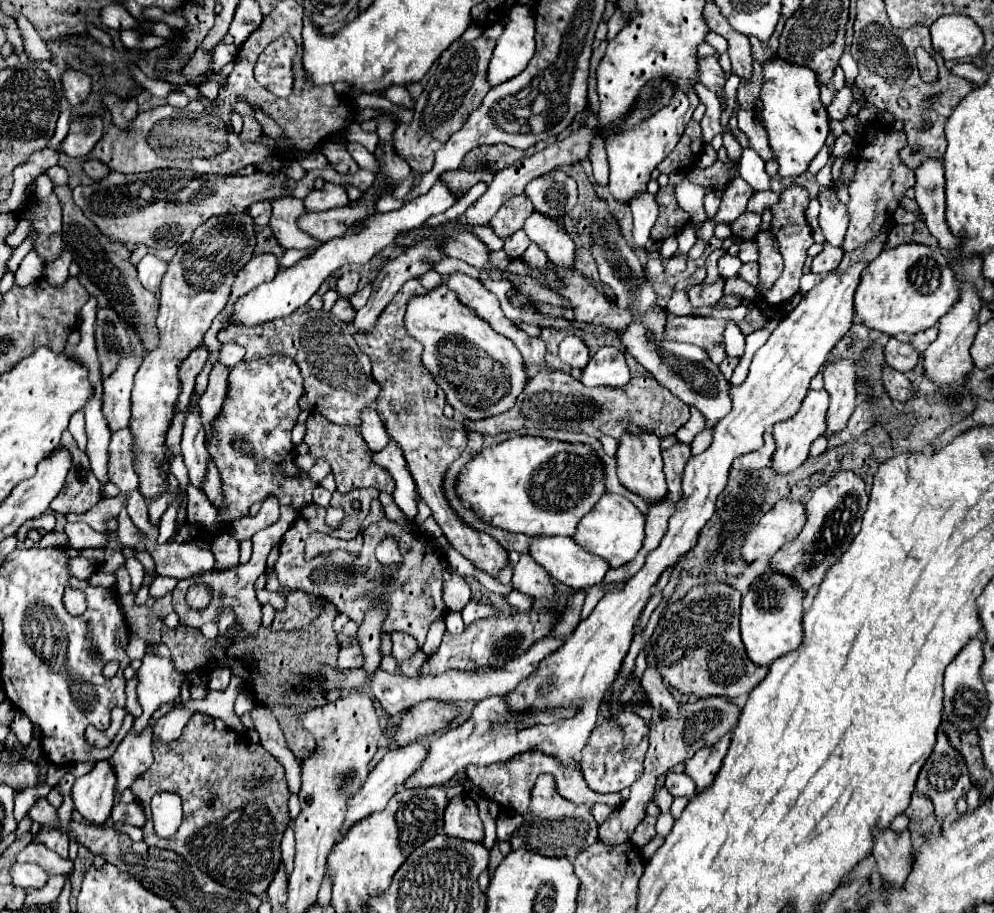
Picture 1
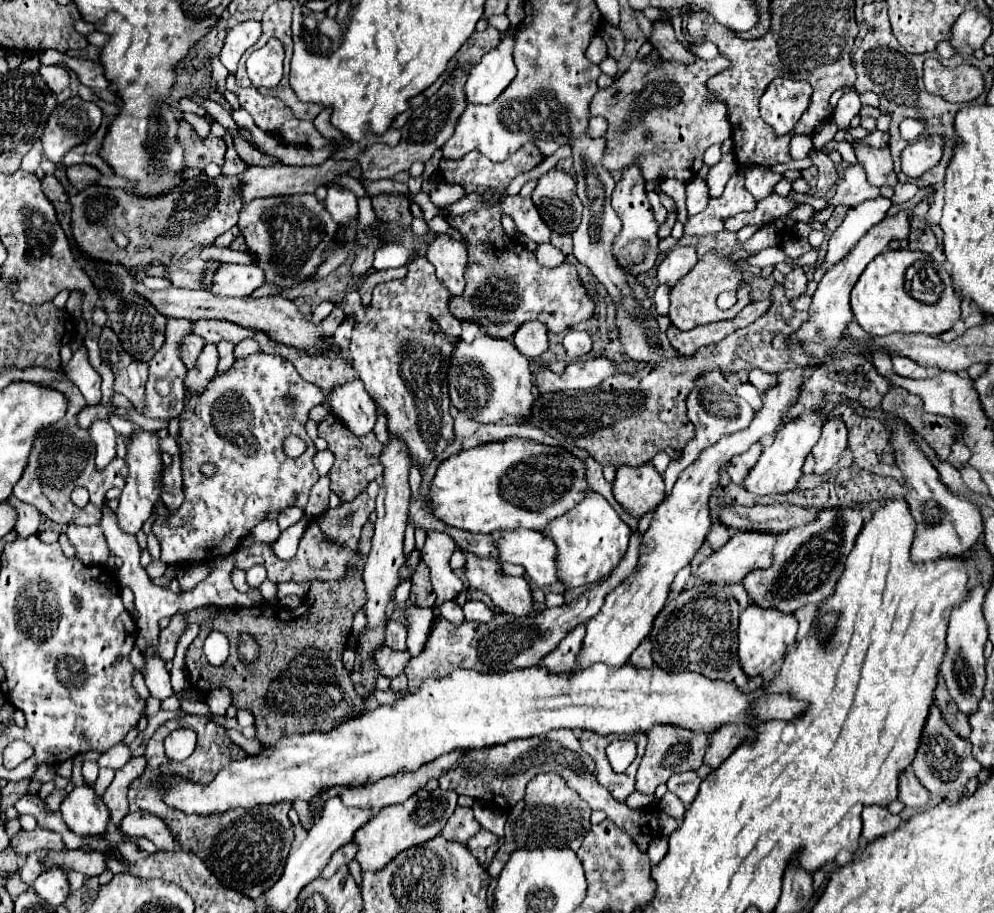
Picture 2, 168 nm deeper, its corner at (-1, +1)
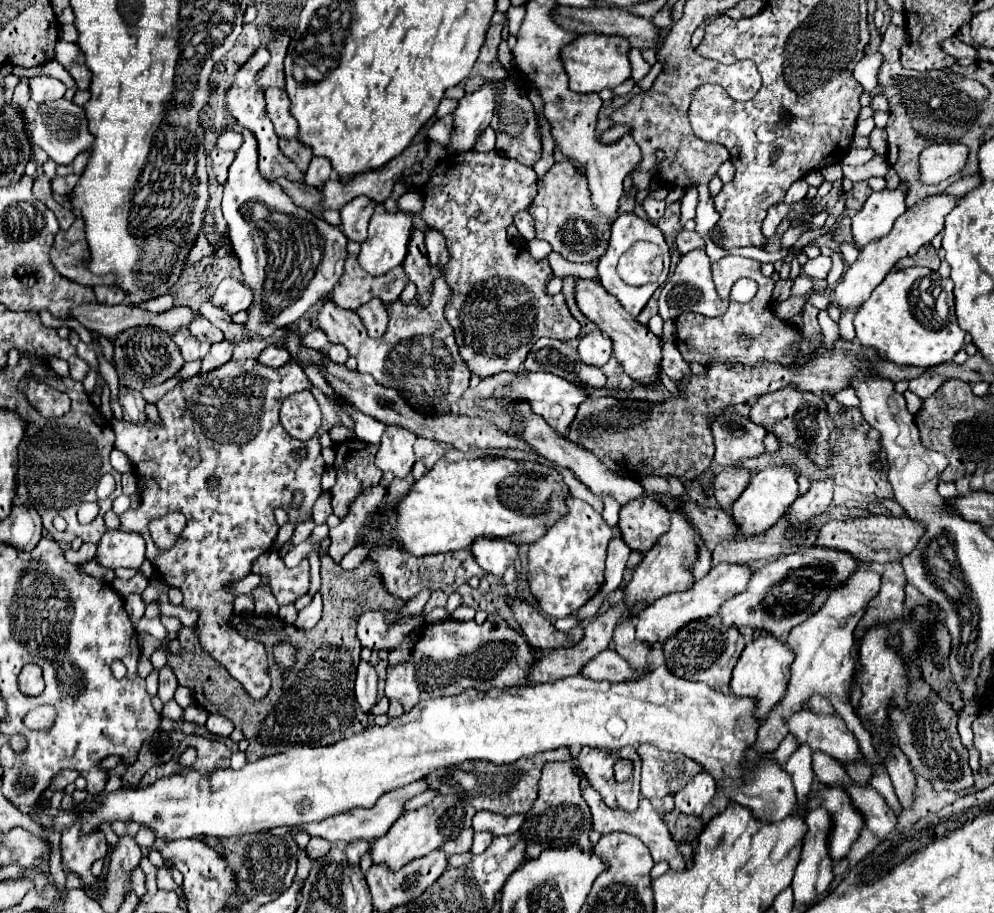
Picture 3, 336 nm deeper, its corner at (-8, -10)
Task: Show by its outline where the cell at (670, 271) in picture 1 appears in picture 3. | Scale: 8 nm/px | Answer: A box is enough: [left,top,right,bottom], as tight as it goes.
[660,248,728,320]

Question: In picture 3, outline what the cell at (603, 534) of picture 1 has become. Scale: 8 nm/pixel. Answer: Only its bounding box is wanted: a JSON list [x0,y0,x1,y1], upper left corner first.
[528,496,620,620]

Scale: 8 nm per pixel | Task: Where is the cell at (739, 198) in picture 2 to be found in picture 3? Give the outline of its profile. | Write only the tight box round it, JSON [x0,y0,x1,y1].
[676,230,704,256]

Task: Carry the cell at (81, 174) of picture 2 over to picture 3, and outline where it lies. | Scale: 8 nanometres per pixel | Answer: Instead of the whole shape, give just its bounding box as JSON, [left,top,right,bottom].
[52,176,78,196]

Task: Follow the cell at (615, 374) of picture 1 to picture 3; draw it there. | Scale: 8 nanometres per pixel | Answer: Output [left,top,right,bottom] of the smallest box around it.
[492,372,586,438]

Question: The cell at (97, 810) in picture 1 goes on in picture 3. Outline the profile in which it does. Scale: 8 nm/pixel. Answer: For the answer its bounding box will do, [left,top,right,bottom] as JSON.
[60,824,108,890]

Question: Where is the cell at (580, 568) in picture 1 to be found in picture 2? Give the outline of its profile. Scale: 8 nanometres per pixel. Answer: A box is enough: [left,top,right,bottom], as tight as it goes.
[497,529,557,587]

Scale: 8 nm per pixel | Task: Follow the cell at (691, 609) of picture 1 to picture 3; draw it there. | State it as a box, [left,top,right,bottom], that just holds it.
[664,616,746,694]

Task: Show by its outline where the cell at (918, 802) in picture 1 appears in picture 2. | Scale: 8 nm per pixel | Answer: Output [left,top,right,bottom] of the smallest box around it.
[899,767,929,807]

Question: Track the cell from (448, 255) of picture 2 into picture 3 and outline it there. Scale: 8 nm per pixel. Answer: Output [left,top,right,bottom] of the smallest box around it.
[426,230,450,266]

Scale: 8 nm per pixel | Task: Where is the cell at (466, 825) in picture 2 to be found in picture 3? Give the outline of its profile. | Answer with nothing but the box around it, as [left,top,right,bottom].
[442,828,474,856]

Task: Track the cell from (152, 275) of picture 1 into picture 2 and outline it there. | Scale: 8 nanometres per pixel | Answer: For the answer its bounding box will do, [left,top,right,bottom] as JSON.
[141,275,171,289]

